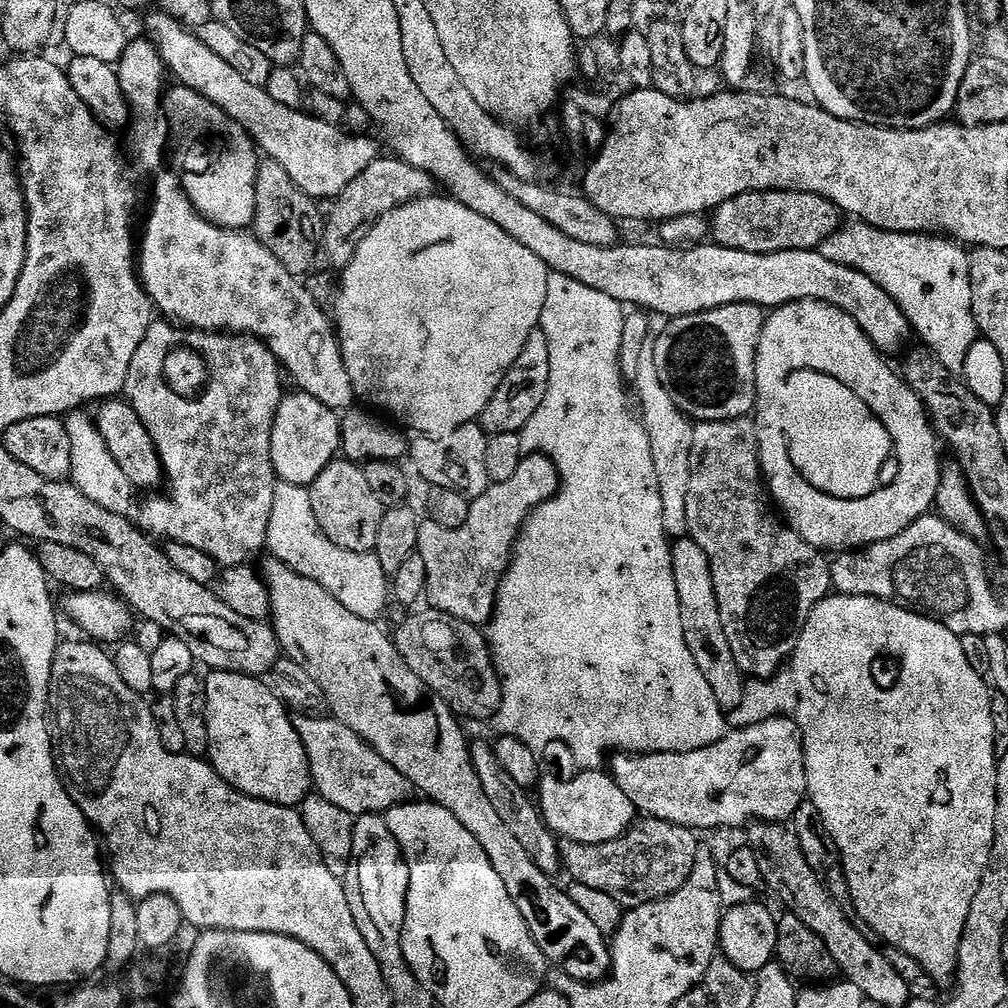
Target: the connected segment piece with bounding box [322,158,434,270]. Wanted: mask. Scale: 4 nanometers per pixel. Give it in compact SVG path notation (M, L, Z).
M377 158L373 164L366 166L346 190L336 197L335 212L325 219L324 242L322 247L330 254L333 269L343 270L354 262L354 254L358 254L358 246L362 246L362 238L370 234L372 227L390 210L420 200L423 196L433 195L434 181L422 170L407 164L405 160Z

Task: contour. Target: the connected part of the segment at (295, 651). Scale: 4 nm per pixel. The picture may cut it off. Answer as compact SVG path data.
M268 558L262 567L262 575L268 591L271 594L272 615L270 623L276 632L276 637L280 643L283 655L287 659L298 662L302 670L309 672L314 682L322 686L322 694L326 694L328 712L335 719L342 721L354 734L358 734L369 746L386 762L390 762L407 778L409 785L416 788L421 797L427 798L432 803L450 810L470 834L486 850L486 858L498 870L498 878L502 878L502 883L514 898L514 906L518 906L518 914L526 918L526 926L538 942L538 950L548 959L559 971L570 974L570 978L580 980L584 984L599 982L611 973L612 970L612 949L606 939L606 933L598 930L594 926L583 910L582 906L577 906L574 898L568 896L567 891L556 885L557 881L553 877L546 875L542 870L538 870L536 860L526 854L526 849L518 843L518 838L502 822L502 818L494 810L493 803L482 788L482 782L478 780L478 774L472 765L472 749L470 740L464 737L464 728L452 708L441 696L434 694L410 666L398 654L396 641L391 635L388 636L379 627L379 623L358 618L358 614L350 614L330 590L326 590L310 578L295 572L275 558Z

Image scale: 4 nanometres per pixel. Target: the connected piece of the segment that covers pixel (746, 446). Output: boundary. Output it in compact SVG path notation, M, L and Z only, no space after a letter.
M755 419L700 422L693 427L692 453L690 454L690 494L686 498L686 522L688 523L688 536L694 542L698 542L698 546L702 546L702 550L706 550L706 558L710 558L716 597L722 614L722 630L726 630L726 639L730 642L730 650L734 650L734 662L738 662L745 677L753 680L769 680L771 676L775 676L791 661L792 651L798 646L798 638L802 638L802 630L806 626L814 606L818 606L833 591L832 565L829 557L821 549L810 546L778 515L764 483L764 471L760 469L760 447L758 446L758 430Z

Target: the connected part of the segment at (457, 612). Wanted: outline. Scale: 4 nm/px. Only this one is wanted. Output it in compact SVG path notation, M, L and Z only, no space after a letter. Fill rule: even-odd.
M525 455L518 471L507 482L489 483L487 490L470 503L470 518L460 528L438 526L425 519L418 530L416 555L426 562L426 600L435 611L462 618L477 626L487 625L496 613L500 583L508 573L516 541L524 523L538 506L556 496L560 475L550 458Z

